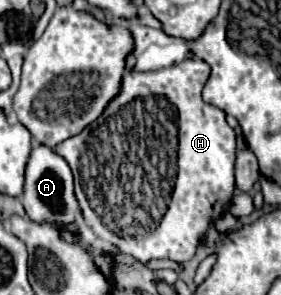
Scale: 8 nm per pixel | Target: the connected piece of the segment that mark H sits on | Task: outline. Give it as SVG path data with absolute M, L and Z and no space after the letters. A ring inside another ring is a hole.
M194 57L152 73L126 71L120 85L120 93L106 105L104 113L94 123L84 127L80 133L58 143L54 149L60 157L66 159L66 163L72 169L74 195L78 199L82 217L86 225L92 229L92 233L98 239L116 245L120 253L132 255L140 263L148 263L152 259L172 259L178 263L190 261L196 253L202 233L222 213L228 211L228 203L236 187L234 185L236 135L232 127L226 123L226 113L202 101L202 87L208 81L208 75L210 75L210 65ZM148 95L158 95L158 97L134 107L132 101L136 97L144 99ZM176 147L178 147L178 161L176 161L178 175L174 183ZM154 217L162 217L162 221L150 233L146 233L146 237L132 237L132 233L120 233L120 227L144 227L144 221L156 221Z

